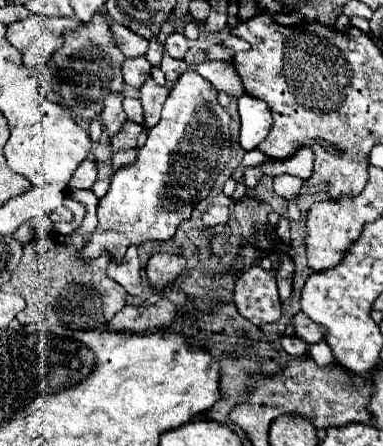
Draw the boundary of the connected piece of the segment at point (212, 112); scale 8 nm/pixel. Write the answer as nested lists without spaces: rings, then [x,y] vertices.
[[[190,64],[188,70],[176,80],[172,86],[168,100],[162,108],[162,118],[156,126],[148,130],[146,144],[138,148],[136,162],[122,166],[106,192],[104,198],[100,198],[98,204],[98,226],[92,232],[88,244],[82,250],[82,256],[86,260],[98,258],[102,252],[106,252],[112,260],[122,260],[126,248],[130,244],[138,244],[144,240],[170,240],[178,228],[178,224],[186,218],[190,218],[194,206],[208,196],[212,190],[216,178],[224,170],[224,164],[228,160],[230,152],[230,114],[224,106],[218,102],[218,90],[196,72],[196,66]]]

